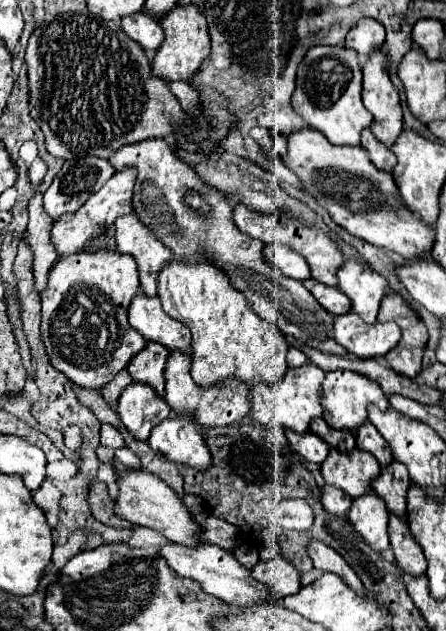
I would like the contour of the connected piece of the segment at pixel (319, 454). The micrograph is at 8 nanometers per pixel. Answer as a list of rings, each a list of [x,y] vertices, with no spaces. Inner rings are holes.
[[[285,430],[285,436],[289,440],[289,446],[293,452],[297,452],[305,462],[321,466],[329,454],[329,446],[321,442],[315,434],[293,434],[293,430]]]

